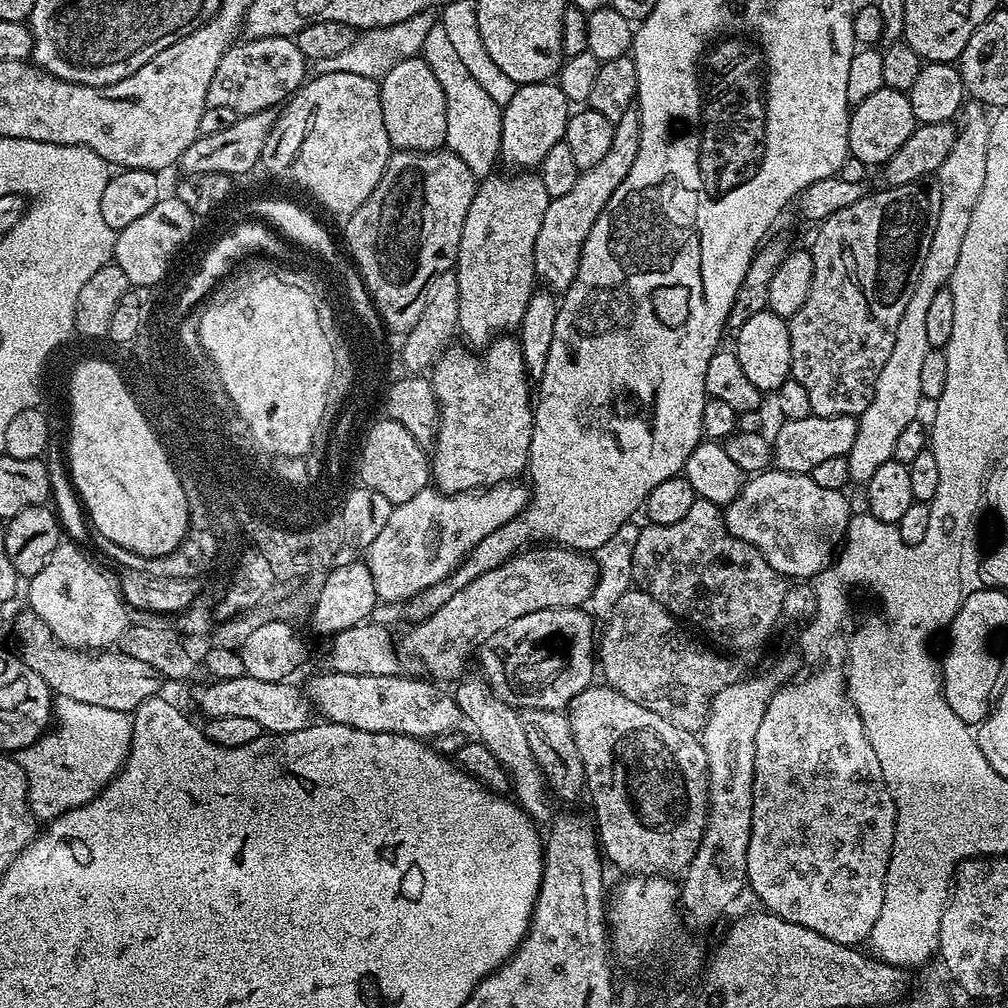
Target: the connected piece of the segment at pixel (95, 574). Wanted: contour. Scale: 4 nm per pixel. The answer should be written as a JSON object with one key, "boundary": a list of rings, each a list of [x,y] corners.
{"boundary":[[[79,543],[59,544],[46,566],[27,581],[27,607],[50,626],[60,644],[81,650],[108,650],[122,640],[130,627],[130,608],[113,577],[111,580],[83,550]]]}

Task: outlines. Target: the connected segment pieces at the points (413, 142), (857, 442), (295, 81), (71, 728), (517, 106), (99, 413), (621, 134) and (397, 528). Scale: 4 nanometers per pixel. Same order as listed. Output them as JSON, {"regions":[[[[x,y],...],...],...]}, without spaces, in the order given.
{"regions":[[[[420,56],[399,60],[379,81],[388,143],[401,152],[435,152],[447,138],[447,102],[433,70]]],[[[975,102],[965,103],[959,117],[956,141],[950,146],[950,154],[946,154],[946,162],[942,162],[938,173],[938,191],[940,193],[940,205],[938,206],[938,222],[934,222],[934,235],[930,238],[930,247],[926,249],[926,258],[922,258],[922,271],[918,273],[918,282],[914,282],[914,294],[910,294],[910,302],[906,302],[906,310],[902,310],[902,318],[898,321],[898,330],[894,330],[894,347],[890,350],[890,358],[886,358],[886,366],[876,379],[874,398],[870,398],[870,406],[858,418],[858,434],[854,438],[854,444],[848,451],[848,465],[850,466],[849,481],[866,482],[874,478],[874,470],[882,466],[882,462],[892,459],[894,445],[899,432],[910,422],[917,419],[921,414],[922,385],[921,375],[922,362],[930,351],[926,342],[926,314],[930,307],[930,301],[938,290],[948,288],[954,270],[958,266],[958,253],[962,250],[962,238],[966,238],[966,226],[970,226],[970,218],[974,214],[974,206],[978,206],[978,198],[982,194],[982,186],[986,186],[986,158],[990,146],[990,123],[989,113],[985,105]]],[[[293,37],[247,39],[244,44],[240,43],[233,43],[222,62],[218,62],[208,91],[209,105],[230,106],[237,117],[249,116],[275,109],[275,104],[283,105],[289,97],[301,91],[306,80],[306,61]]],[[[56,696],[54,730],[45,732],[35,744],[18,753],[20,765],[28,779],[28,801],[37,821],[57,820],[62,814],[94,799],[123,768],[133,742],[134,720],[129,713],[106,710],[106,706],[90,706],[86,702],[74,702],[74,698]]],[[[559,83],[521,84],[503,108],[499,159],[513,164],[516,170],[532,170],[546,158],[550,146],[563,140],[568,125],[570,105]]],[[[102,358],[84,360],[73,370],[72,377],[68,380],[68,404],[72,407],[72,418],[70,414],[72,437],[69,438],[68,436],[66,440],[66,443],[68,442],[68,450],[66,446],[66,463],[70,469],[76,494],[80,498],[87,519],[95,522],[99,516],[108,516],[105,520],[100,520],[97,524],[94,524],[95,531],[100,531],[97,533],[101,537],[117,543],[118,546],[125,547],[126,550],[132,551],[134,554],[146,557],[168,557],[172,551],[183,544],[185,536],[190,529],[186,494],[183,492],[182,482],[179,480],[172,458],[168,455],[166,449],[160,452],[160,448],[156,448],[156,439],[153,438],[152,432],[148,432],[148,424],[144,424],[144,420],[140,420],[140,412],[136,412],[136,404],[132,404],[132,400],[128,397],[128,392],[124,392],[123,388],[123,384],[117,379],[115,373],[108,369],[108,364],[104,363]]],[[[635,107],[626,110],[622,118],[618,118],[614,130],[614,142],[610,142],[610,151],[602,157],[602,162],[583,169],[574,182],[570,194],[562,194],[549,199],[546,214],[542,217],[542,227],[538,229],[538,238],[534,242],[534,266],[536,279],[547,291],[563,294],[574,280],[578,270],[580,250],[590,232],[590,226],[598,218],[610,202],[610,194],[622,186],[626,174],[630,174],[630,166],[634,166],[634,158],[638,158],[640,145],[640,114]]],[[[520,482],[451,494],[429,486],[414,494],[410,502],[395,505],[385,528],[366,550],[377,601],[399,604],[447,579],[484,538],[524,511],[529,495],[529,489]]]]}

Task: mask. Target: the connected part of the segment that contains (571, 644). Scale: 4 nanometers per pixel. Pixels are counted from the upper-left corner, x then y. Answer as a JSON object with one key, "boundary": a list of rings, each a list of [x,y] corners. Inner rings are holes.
{"boundary":[[[583,607],[534,610],[534,614],[522,614],[522,618],[506,622],[502,630],[490,634],[490,638],[482,642],[478,650],[479,671],[500,699],[517,710],[530,708],[565,711],[582,690],[591,687],[592,668],[594,672],[598,664],[598,628],[592,625],[591,614],[584,611],[588,610]],[[542,661],[549,661],[552,666],[546,682],[539,684],[538,693],[532,692],[529,696],[516,698],[515,690],[508,688],[512,680],[508,672]]]}

